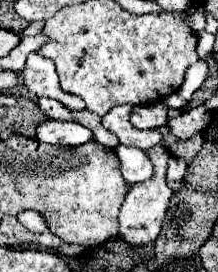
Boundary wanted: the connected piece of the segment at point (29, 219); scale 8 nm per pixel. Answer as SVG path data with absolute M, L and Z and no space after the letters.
M27 209L23 213L17 213L17 219L21 221L21 225L25 225L31 233L43 233L49 229L45 217L41 217L41 213L35 213L33 209Z

